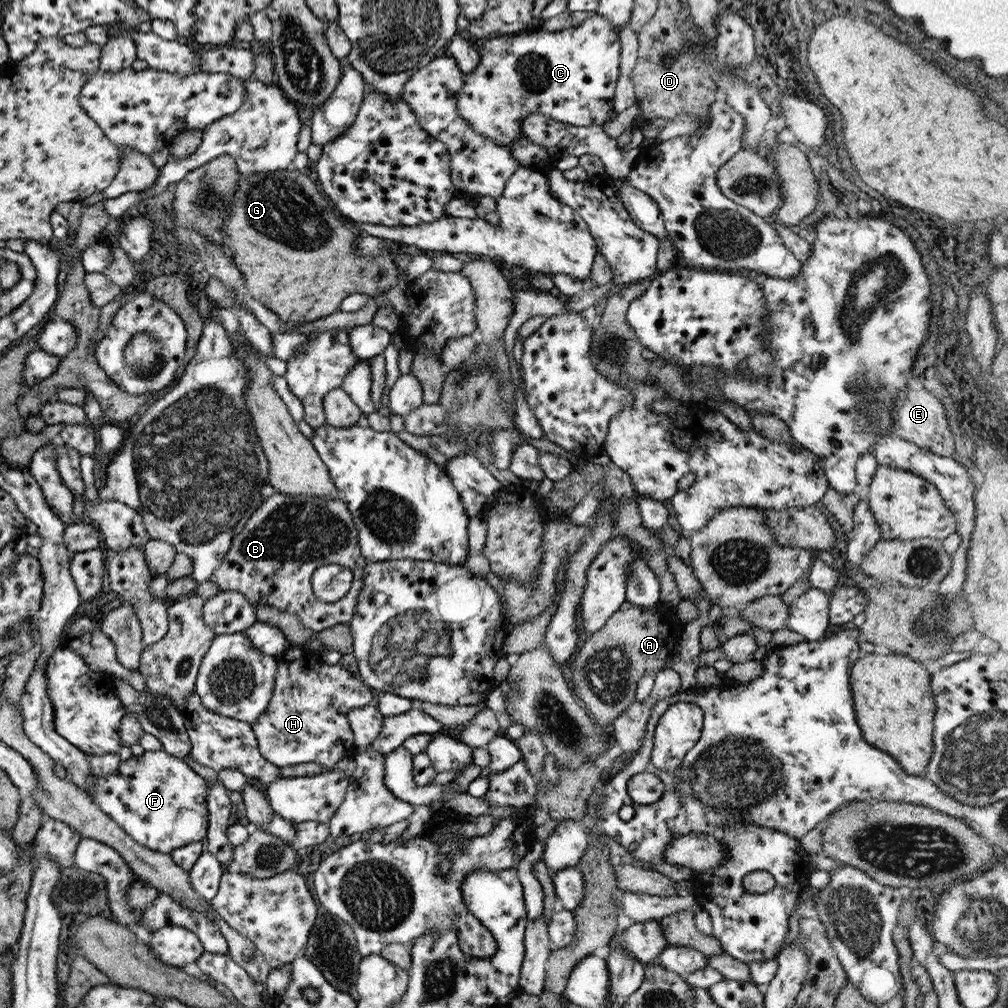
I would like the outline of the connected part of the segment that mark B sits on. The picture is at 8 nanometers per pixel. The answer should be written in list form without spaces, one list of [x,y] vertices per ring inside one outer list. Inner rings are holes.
[[[275,492],[263,498],[241,531],[233,536],[229,551],[208,581],[217,585],[219,590],[241,592],[249,604],[271,605],[294,614],[304,628],[317,633],[351,620],[367,564],[360,554],[349,512],[339,498],[327,501]],[[329,564],[343,566],[352,575],[347,594],[332,603],[319,600],[310,586],[312,573],[319,566]]]

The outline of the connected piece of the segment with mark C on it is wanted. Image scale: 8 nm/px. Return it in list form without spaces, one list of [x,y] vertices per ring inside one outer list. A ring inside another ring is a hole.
[[[591,13],[584,22],[579,25],[574,25],[572,28],[567,28],[561,31],[544,32],[541,29],[534,32],[525,33],[521,31],[517,34],[511,35],[497,35],[493,38],[487,38],[485,41],[479,41],[475,46],[476,54],[478,55],[478,62],[473,69],[472,74],[468,76],[462,75],[462,86],[455,101],[455,108],[457,108],[457,114],[461,116],[469,128],[473,132],[477,132],[479,136],[485,136],[485,138],[491,140],[493,144],[500,145],[501,147],[509,147],[509,144],[513,140],[517,140],[517,136],[521,136],[521,122],[527,114],[542,114],[563,124],[569,124],[575,127],[581,126],[602,126],[608,124],[607,116],[609,116],[609,110],[612,110],[615,82],[619,74],[619,49],[620,44],[618,42],[617,33],[609,27],[607,20],[596,13]]]

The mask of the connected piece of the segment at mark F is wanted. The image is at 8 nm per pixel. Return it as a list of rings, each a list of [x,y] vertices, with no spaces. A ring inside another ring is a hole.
[[[163,749],[157,751],[144,751],[140,756],[133,756],[121,761],[117,769],[109,772],[107,776],[94,776],[92,778],[92,801],[101,812],[113,819],[113,822],[131,837],[133,842],[141,844],[147,850],[171,854],[179,846],[199,842],[205,838],[207,828],[207,804],[205,804],[205,791],[207,784],[191,770],[191,768],[177,757],[167,754]]]

